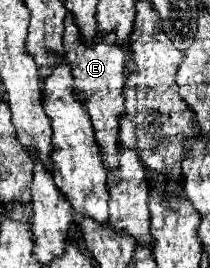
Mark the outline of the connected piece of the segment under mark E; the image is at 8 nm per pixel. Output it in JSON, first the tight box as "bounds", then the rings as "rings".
{"bounds":[63,18,127,170],"rings":[[[65,18],[65,34],[63,34],[63,46],[65,56],[71,66],[71,74],[75,78],[73,92],[75,96],[85,102],[87,114],[93,122],[95,130],[95,142],[101,148],[101,154],[105,156],[105,164],[109,170],[119,168],[117,158],[117,134],[119,134],[119,118],[125,116],[125,98],[121,96],[125,88],[125,70],[127,70],[127,56],[121,46],[115,44],[115,34],[99,36],[93,42],[93,46],[85,46],[81,42],[81,36],[77,32],[77,26],[73,26],[73,18]]]}

